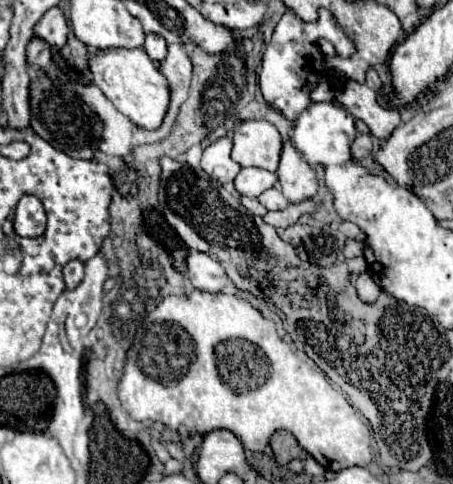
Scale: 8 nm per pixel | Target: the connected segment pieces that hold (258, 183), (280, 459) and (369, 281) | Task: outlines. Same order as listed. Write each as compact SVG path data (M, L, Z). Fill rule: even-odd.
M247 167L247 169L241 169L241 173L237 175L235 189L247 197L259 197L265 189L273 187L275 181L277 181L277 175L273 171L267 171L261 167Z
M285 431L275 433L271 439L271 447L275 447L273 451L275 451L275 459L279 465L287 465L295 457L303 459L303 449L299 447L297 441L293 441L291 433L285 433Z
M367 269L357 277L355 287L357 287L359 297L361 297L363 301L375 301L377 295L379 295L379 291L381 291L381 287L373 281L373 277L371 277L371 273L369 273Z

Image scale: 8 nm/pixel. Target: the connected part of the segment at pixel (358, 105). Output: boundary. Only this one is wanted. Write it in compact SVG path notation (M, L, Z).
M369 67L365 73L365 83L353 79L343 79L341 87L335 93L335 99L357 119L365 121L375 137L389 137L389 133L399 123L399 111L379 105L379 91L383 81L379 79L375 67Z

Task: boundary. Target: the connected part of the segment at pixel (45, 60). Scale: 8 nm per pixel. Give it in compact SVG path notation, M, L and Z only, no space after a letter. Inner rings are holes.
M31 39L29 45L27 45L27 63L39 67L41 71L49 71L51 69L51 49L49 49L49 45L45 45L45 41Z

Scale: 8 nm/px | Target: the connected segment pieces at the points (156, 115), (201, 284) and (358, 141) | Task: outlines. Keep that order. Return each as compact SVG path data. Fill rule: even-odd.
M99 49L89 53L89 69L95 85L117 107L117 111L145 129L157 129L161 125L169 103L169 85L143 49Z
M195 249L187 253L187 277L191 279L193 287L209 293L221 291L225 285L229 285L221 263L211 259L207 253Z
M357 135L351 145L351 159L363 159L371 153L371 139L369 135Z

